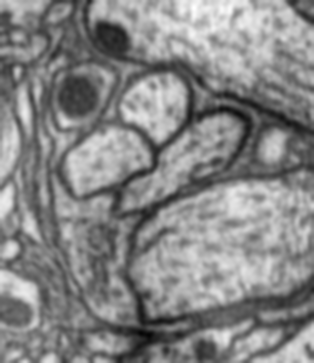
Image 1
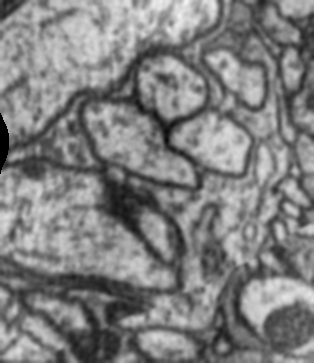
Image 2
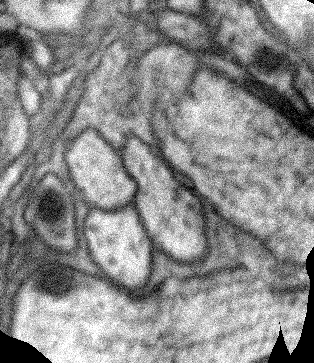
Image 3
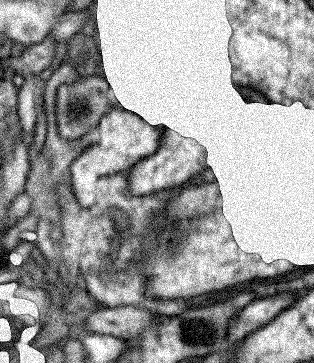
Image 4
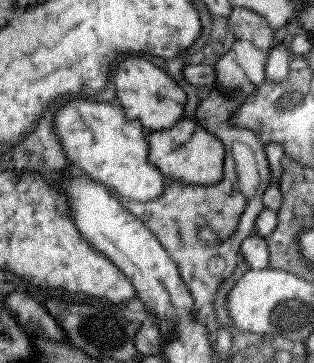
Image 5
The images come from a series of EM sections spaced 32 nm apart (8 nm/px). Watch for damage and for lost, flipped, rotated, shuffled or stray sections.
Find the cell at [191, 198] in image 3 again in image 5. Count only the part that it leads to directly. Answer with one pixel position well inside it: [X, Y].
[98, 138]

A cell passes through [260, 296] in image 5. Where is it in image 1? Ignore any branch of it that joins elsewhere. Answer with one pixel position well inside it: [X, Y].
[11, 298]

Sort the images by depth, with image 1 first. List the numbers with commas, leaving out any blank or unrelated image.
1, 3, 4, 2, 5

